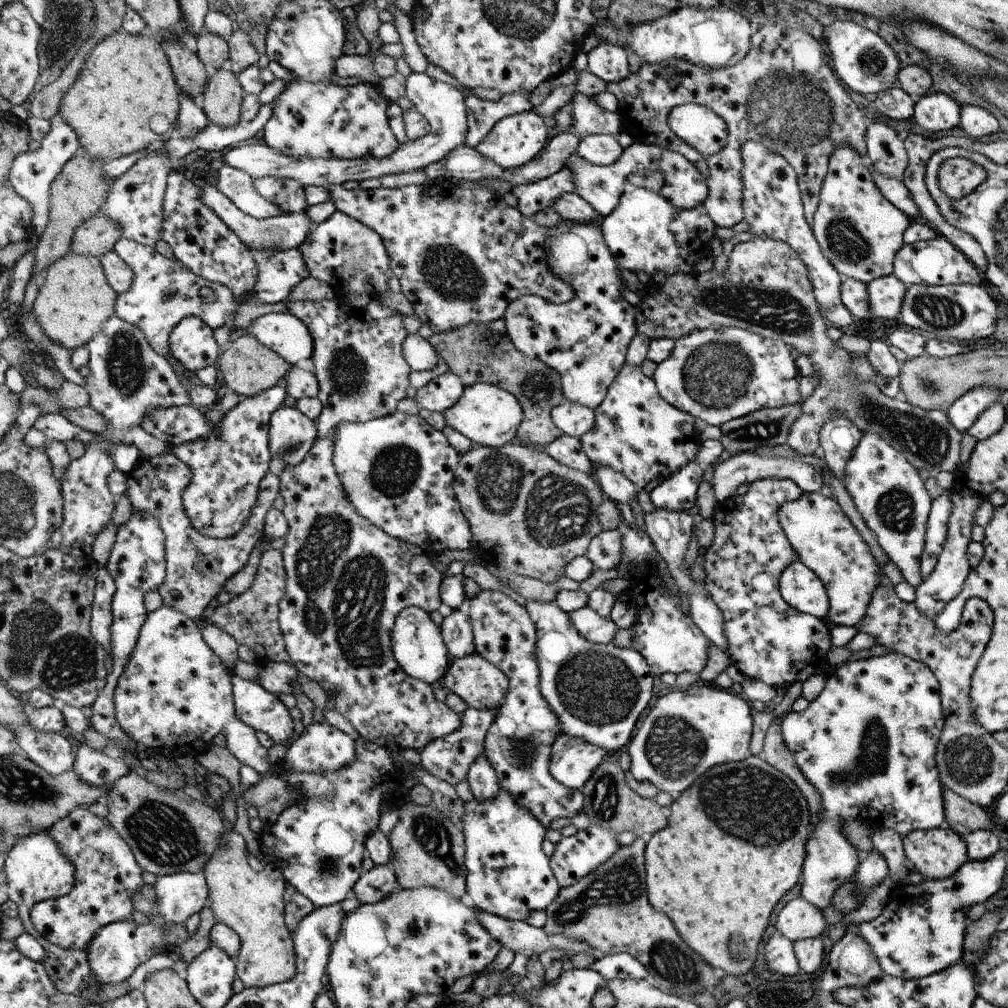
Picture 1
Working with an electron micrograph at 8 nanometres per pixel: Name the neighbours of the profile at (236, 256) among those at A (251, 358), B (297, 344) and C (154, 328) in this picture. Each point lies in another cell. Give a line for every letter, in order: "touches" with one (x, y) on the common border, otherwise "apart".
A: apart
B: apart
C: touches (205, 278)

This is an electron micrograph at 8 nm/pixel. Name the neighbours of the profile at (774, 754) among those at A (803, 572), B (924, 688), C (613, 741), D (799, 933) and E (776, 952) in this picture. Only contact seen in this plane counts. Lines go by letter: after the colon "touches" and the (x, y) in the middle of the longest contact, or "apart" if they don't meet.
A: apart
B: touches (803, 774)
C: apart
D: apart
E: apart

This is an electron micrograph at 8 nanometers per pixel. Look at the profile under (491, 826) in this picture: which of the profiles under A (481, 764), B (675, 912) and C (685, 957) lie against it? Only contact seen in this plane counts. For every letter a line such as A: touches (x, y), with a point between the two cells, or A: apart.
A: touches (487, 799)
B: apart
C: touches (553, 899)

